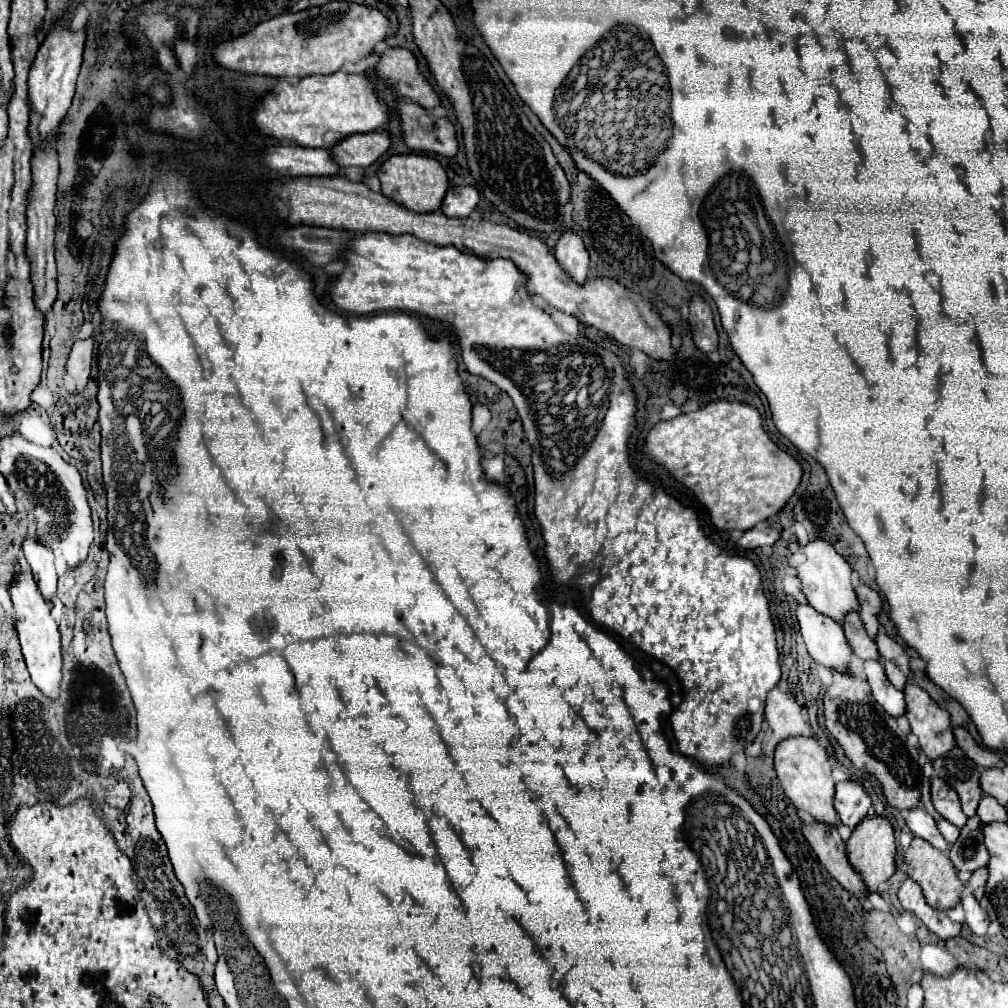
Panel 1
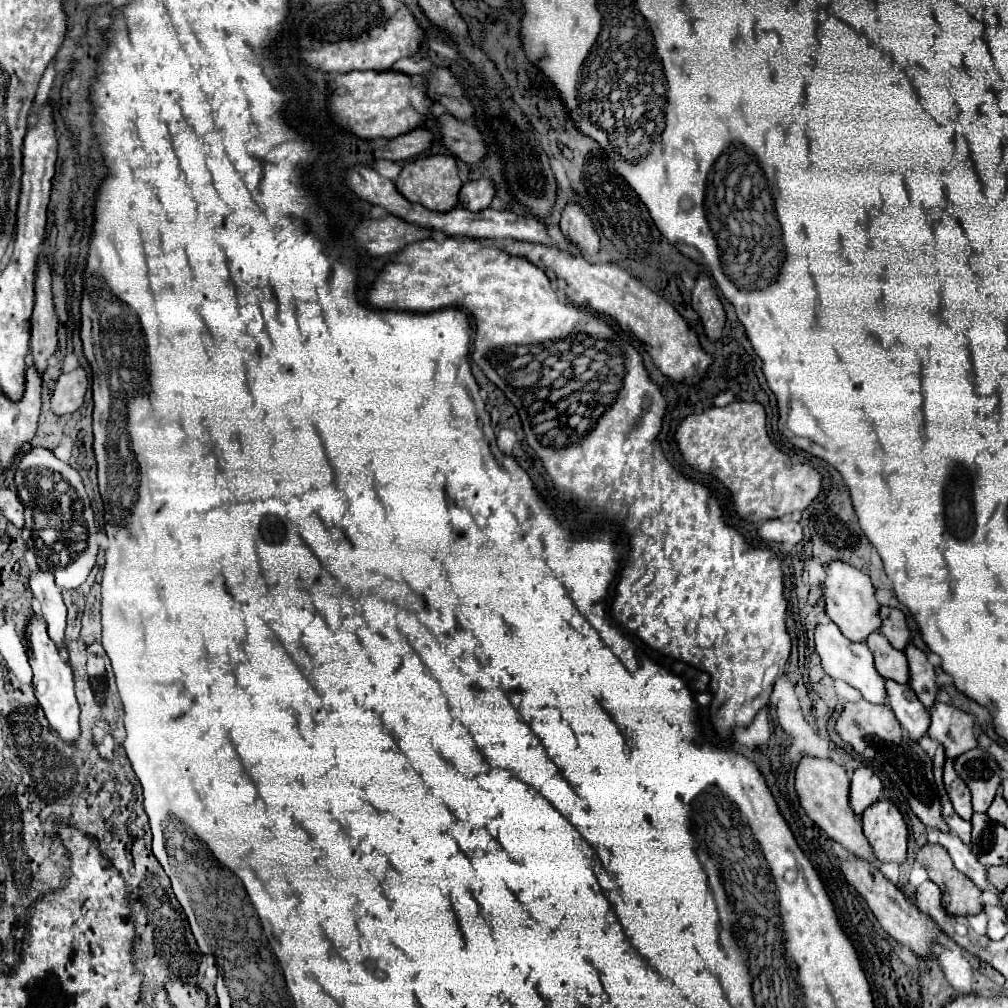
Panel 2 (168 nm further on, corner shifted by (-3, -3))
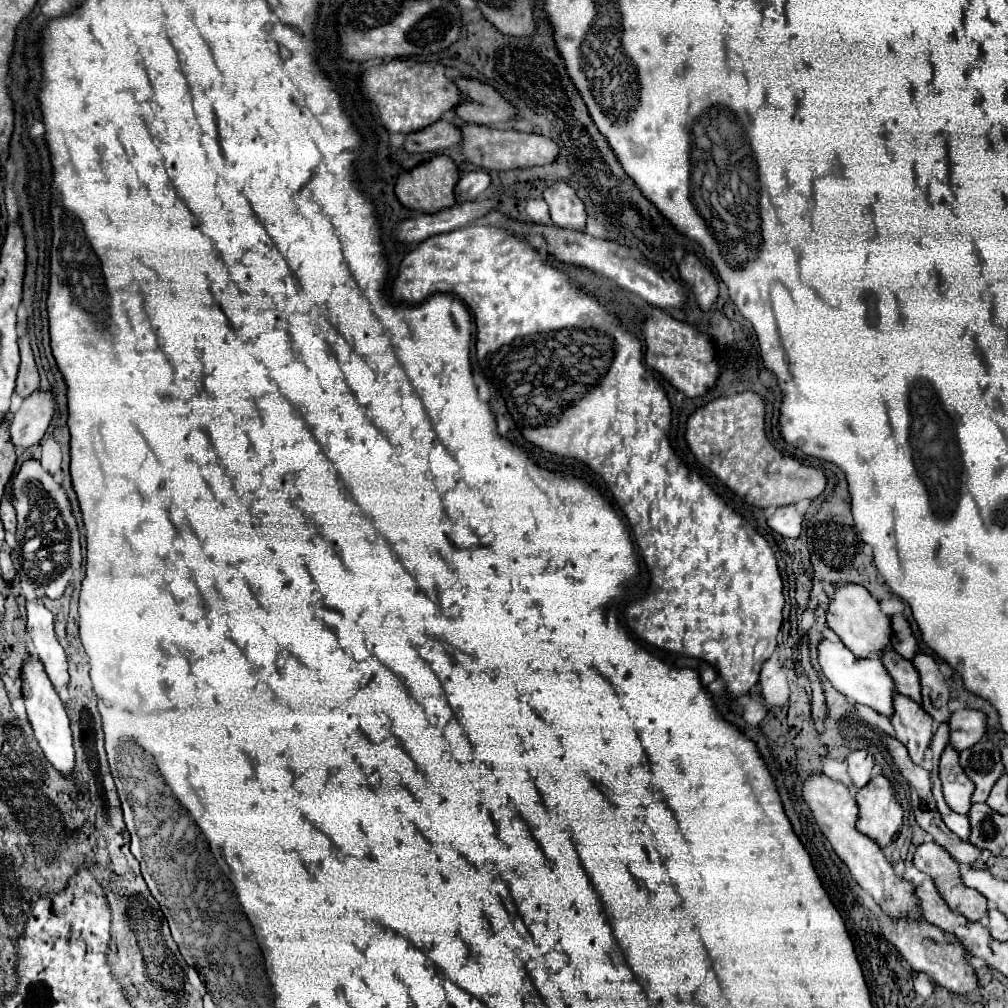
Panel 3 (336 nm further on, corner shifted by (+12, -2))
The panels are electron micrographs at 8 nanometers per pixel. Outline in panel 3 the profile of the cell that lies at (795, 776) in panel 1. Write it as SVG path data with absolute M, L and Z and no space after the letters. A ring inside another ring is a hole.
M812 775L802 789L802 797L806 805L810 807L812 815L816 817L816 823L820 825L820 831L830 841L836 855L848 865L854 881L874 899L874 903L894 921L900 917L912 917L922 919L922 911L916 897L916 885L906 881L900 873L896 873L892 861L884 855L882 847L868 839L868 835L856 831L856 819L858 819L858 805L856 799L850 795L846 785L826 777L826 775Z

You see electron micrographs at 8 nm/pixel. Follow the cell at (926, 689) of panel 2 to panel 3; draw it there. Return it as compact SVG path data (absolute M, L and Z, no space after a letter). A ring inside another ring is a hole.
M916 655L914 665L920 673L922 681L922 709L934 717L934 723L940 725L948 721L948 701L950 701L950 685L948 679L942 675L938 663L930 655Z

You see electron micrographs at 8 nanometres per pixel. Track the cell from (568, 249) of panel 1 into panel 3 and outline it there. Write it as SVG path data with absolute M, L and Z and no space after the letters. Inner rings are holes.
M564 181L550 185L544 191L544 201L550 207L550 217L558 227L570 227L582 231L586 227L586 207L582 199Z

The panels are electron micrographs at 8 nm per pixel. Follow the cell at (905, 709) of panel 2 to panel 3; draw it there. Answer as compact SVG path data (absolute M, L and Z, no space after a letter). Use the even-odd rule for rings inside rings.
M904 695L894 697L896 711L892 715L892 725L896 729L896 739L906 745L912 761L920 765L924 761L924 751L928 749L934 735L934 719L912 699Z

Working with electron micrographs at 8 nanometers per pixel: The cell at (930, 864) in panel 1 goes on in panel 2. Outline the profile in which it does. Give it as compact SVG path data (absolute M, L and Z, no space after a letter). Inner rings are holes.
M925 844L915 860L927 870L929 880L943 892L943 908L953 916L969 916L981 912L981 890L967 880L951 862L949 854L939 844Z

